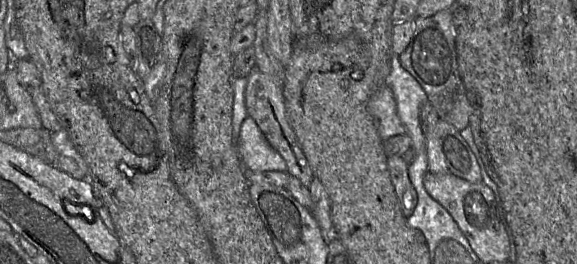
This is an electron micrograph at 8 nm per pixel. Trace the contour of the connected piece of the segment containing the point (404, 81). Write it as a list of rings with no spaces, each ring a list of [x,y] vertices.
[[[392,55],[391,72],[385,85],[392,90],[397,115],[405,128],[405,134],[412,140],[413,148],[418,145],[423,151],[423,148],[426,149],[426,141],[420,125],[420,110],[428,98],[415,78],[403,69],[398,55]]]

